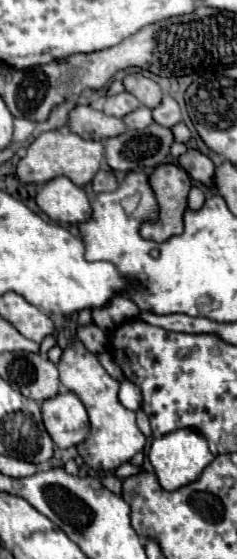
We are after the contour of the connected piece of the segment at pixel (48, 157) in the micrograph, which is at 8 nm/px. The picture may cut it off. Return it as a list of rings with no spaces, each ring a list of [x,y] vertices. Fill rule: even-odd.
[[[46,131],[34,143],[28,147],[26,157],[18,163],[18,177],[22,183],[46,183],[58,175],[66,175],[76,185],[86,185],[92,181],[96,171],[100,169],[104,147],[98,141],[82,139],[74,133],[62,133],[62,131]]]

